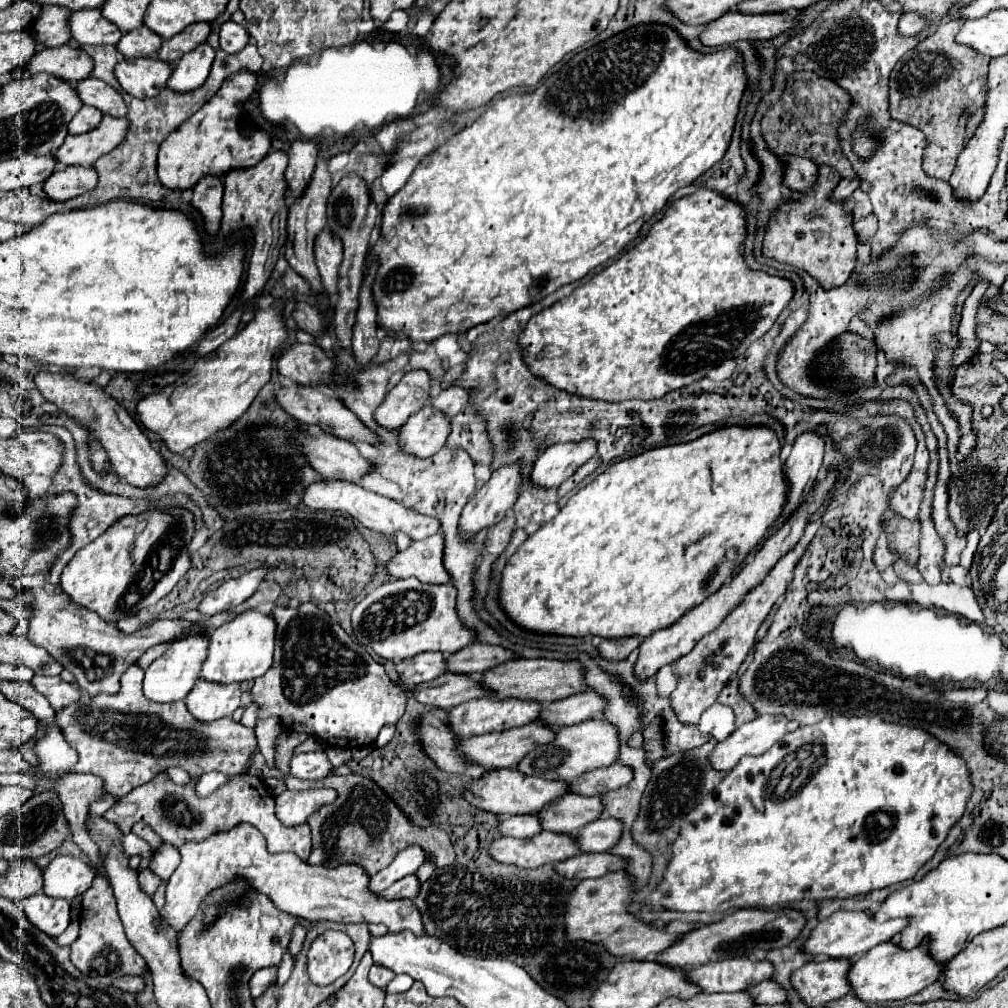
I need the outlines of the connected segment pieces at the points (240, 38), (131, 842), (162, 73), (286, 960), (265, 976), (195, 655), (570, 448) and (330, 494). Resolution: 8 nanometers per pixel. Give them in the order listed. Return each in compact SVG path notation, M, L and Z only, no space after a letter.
M226 21L220 27L220 49L226 53L238 53L240 49L244 49L248 45L248 31L234 23L234 21Z
M128 833L126 837L124 837L124 853L128 855L128 857L132 857L132 855L140 855L142 859L148 859L148 861L152 861L152 857L154 857L154 849L142 839L142 837L138 837L136 833Z
M124 59L116 65L116 79L126 93L140 99L158 95L172 71L172 65L160 59Z
M286 949L284 957L282 957L280 965L278 965L278 983L276 983L276 985L284 985L284 983L288 981L290 971L292 971L292 965L294 965L294 961L292 961L292 953L290 953L290 949Z
M260 969L260 971L256 971L252 975L252 979L250 979L250 993L252 993L252 997L254 999L260 997L264 993L266 985L272 985L272 983L276 983L276 969Z
M200 633L200 635L192 635L180 641L174 641L174 645L170 645L170 649L146 669L144 695L156 703L170 703L170 701L184 699L190 693L190 689L194 687L196 679L200 677L200 669L202 669L202 663L206 661L208 645L210 645L208 633Z
M582 439L576 443L554 443L540 459L536 459L532 469L532 481L542 487L556 487L566 481L576 469L588 463L598 451L598 443L592 439Z
M322 481L322 483L314 483L306 489L304 493L304 503L310 509L332 509L332 511L346 511L350 513L356 521L360 521L362 525L378 531L378 533L406 533L410 539L424 539L430 537L434 533L440 531L440 521L430 517L430 515L422 515L418 511L406 509L402 503L382 497L374 491L368 491L360 485L348 483L348 481Z

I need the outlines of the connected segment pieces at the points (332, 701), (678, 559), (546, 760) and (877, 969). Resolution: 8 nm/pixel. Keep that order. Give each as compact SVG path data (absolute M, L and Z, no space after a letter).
M304 603L300 609L274 607L272 617L276 619L276 653L274 671L258 677L252 687L254 703L260 705L260 719L278 717L288 731L308 733L336 747L368 747L376 741L382 725L396 723L404 715L406 695L394 685L386 673L384 665L374 661L372 655L356 643L336 619L322 611L314 603Z
M726 425L694 441L656 447L636 457L628 457L614 463L604 473L600 473L592 483L588 483L576 495L572 495L568 503L560 509L560 513L552 521L544 523L534 535L530 535L526 543L510 557L500 581L500 603L504 611L512 621L516 621L524 629L536 633L556 633L556 635L574 635L574 637L578 635L584 637L592 633L608 639L628 637L628 635L638 635L640 639L644 639L650 633L672 625L690 607L702 603L706 597L718 591L726 581L730 581L734 573L740 569L740 565L746 561L746 557L754 553L754 549L762 543L762 537L768 533L770 525L778 521L778 517L782 515L782 509L788 501L788 481L784 475L784 463L780 461L780 449L782 445L776 437L776 431L766 425L758 427Z
M590 719L572 727L560 727L558 737L552 743L538 745L538 749L530 751L518 765L522 773L544 777L544 779L560 779L574 781L582 777L582 773L608 767L618 761L620 755L620 733L616 725L610 725L604 719Z
M930 939L922 941L912 949L902 949L900 945L896 945L896 941L886 941L854 961L848 981L854 989L854 995L860 997L862 1001L870 1001L870 1003L896 1001L896 999L912 997L922 989L926 989L928 985L936 983L942 977L942 971L944 971L944 963L938 963L930 955Z

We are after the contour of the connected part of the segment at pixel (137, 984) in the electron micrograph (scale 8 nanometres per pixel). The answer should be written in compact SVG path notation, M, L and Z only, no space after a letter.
M124 975L118 981L114 981L114 987L118 987L118 989L122 987L130 993L140 993L140 991L144 991L144 979L141 976Z

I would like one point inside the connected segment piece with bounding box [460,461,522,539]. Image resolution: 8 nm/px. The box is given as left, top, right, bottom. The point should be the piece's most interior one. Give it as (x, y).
(489, 504)

